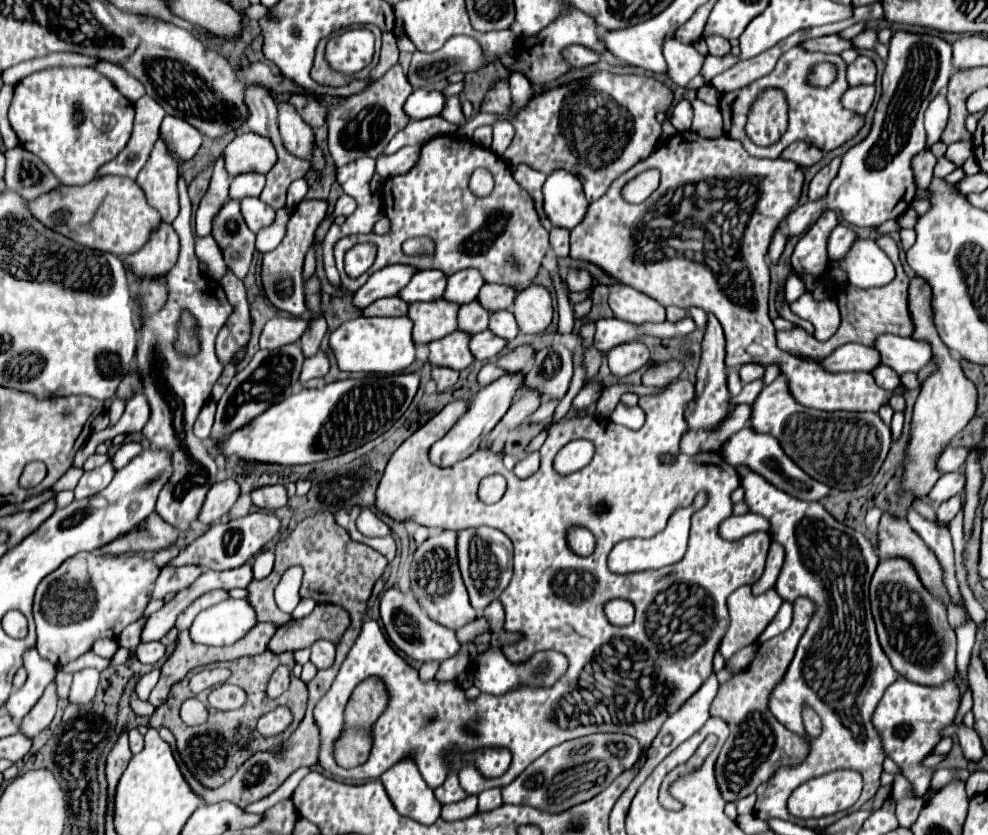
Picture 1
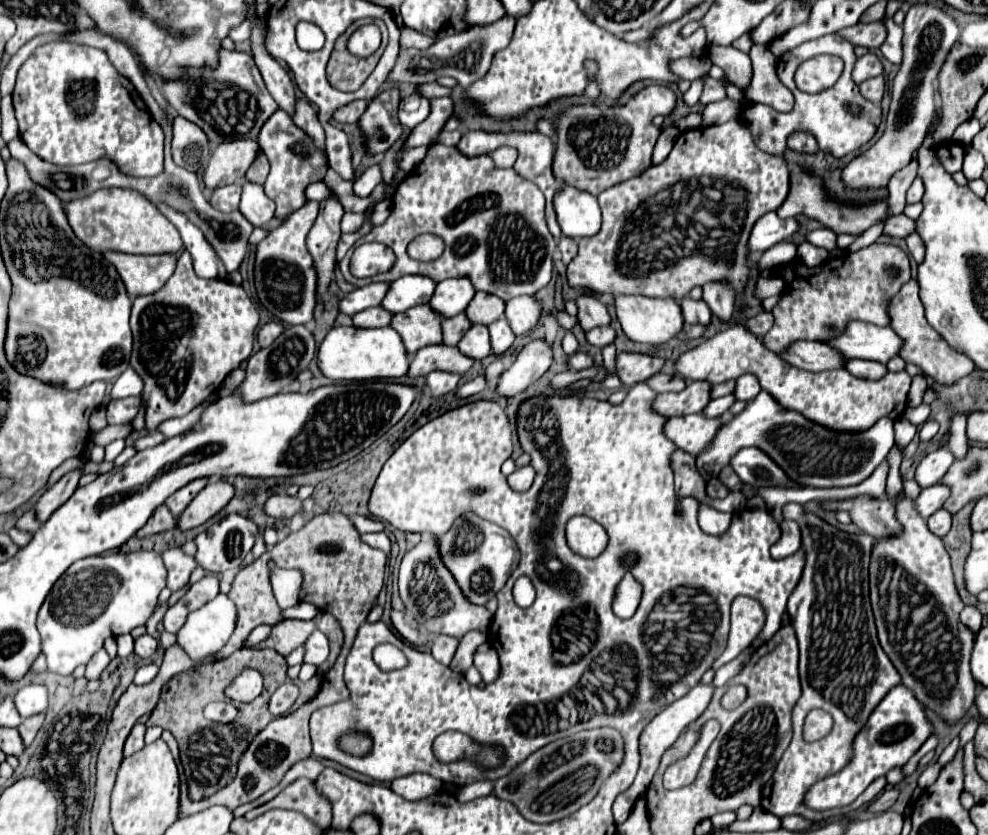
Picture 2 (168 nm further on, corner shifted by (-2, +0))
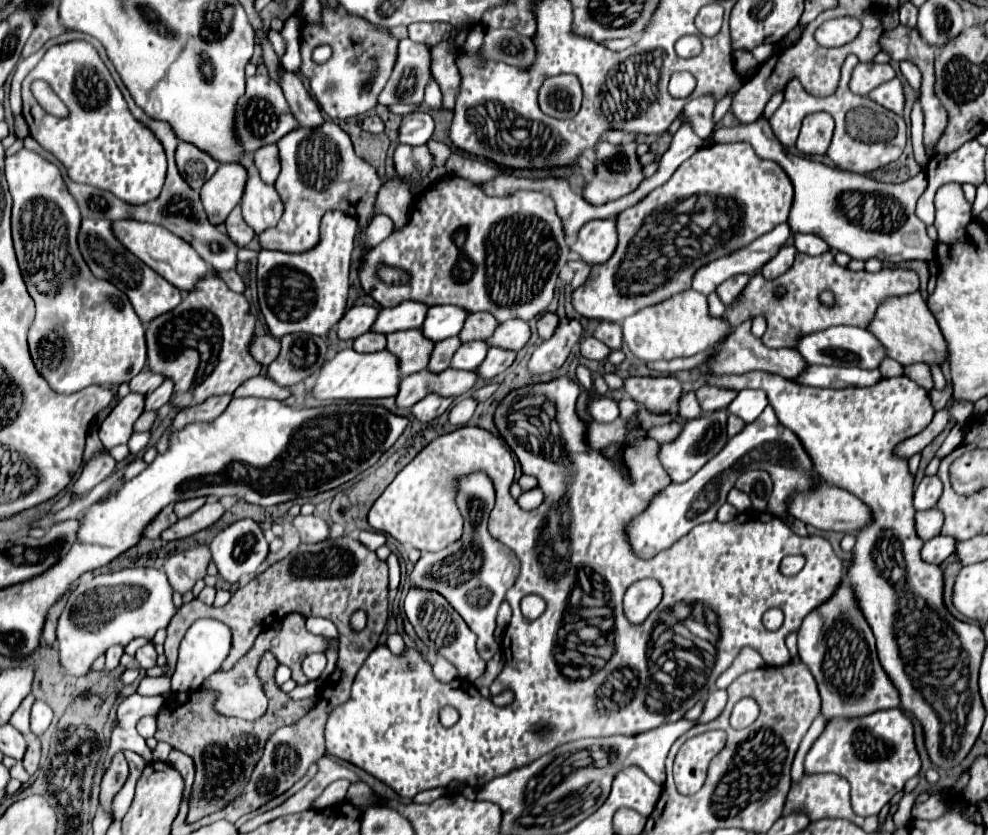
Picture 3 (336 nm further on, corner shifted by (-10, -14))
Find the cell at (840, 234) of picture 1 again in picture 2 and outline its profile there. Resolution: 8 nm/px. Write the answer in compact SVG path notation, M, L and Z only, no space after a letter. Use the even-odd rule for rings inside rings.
M816 229L810 231L806 241L810 241L816 247L822 247L826 251L834 251L836 249L836 233L832 229Z

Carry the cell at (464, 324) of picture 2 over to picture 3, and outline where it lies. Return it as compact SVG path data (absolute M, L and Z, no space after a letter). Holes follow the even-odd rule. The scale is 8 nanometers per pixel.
M450 337L442 343L436 343L432 355L430 355L430 363L428 363L428 371L430 373L440 373L444 369L450 367L450 359L454 355L454 351L460 347L460 339L458 337Z

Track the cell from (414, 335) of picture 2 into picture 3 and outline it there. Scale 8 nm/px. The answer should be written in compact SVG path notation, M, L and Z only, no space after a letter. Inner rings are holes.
M420 329L390 333L386 341L386 349L390 349L390 353L400 359L398 365L402 377L426 369L434 343L430 343L430 339L426 339Z

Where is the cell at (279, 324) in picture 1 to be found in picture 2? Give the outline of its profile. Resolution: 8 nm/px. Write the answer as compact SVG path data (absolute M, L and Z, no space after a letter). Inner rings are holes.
M276 321L266 323L266 325L258 331L258 343L260 343L260 347L268 347L268 345L272 345L272 343L280 337L282 331L284 331L284 327L282 327L280 323L276 323Z

